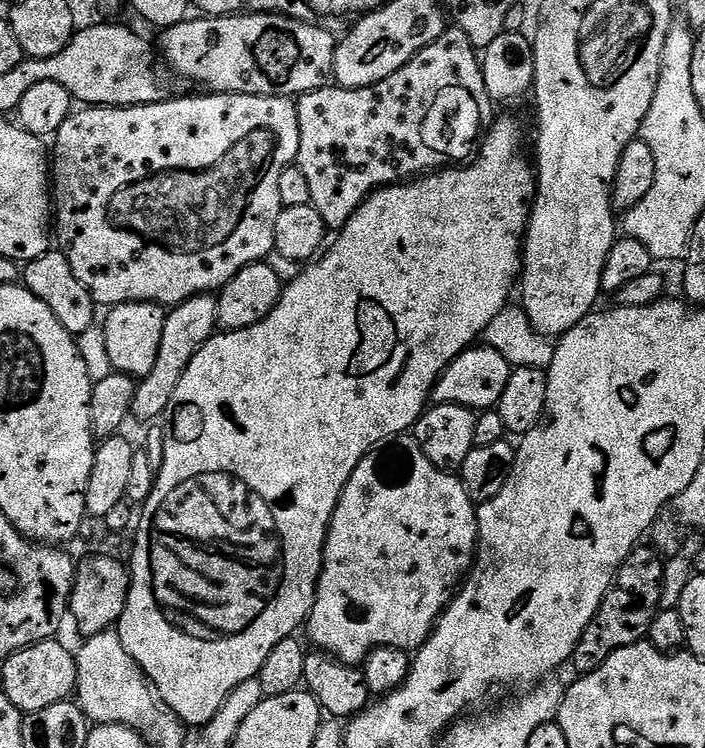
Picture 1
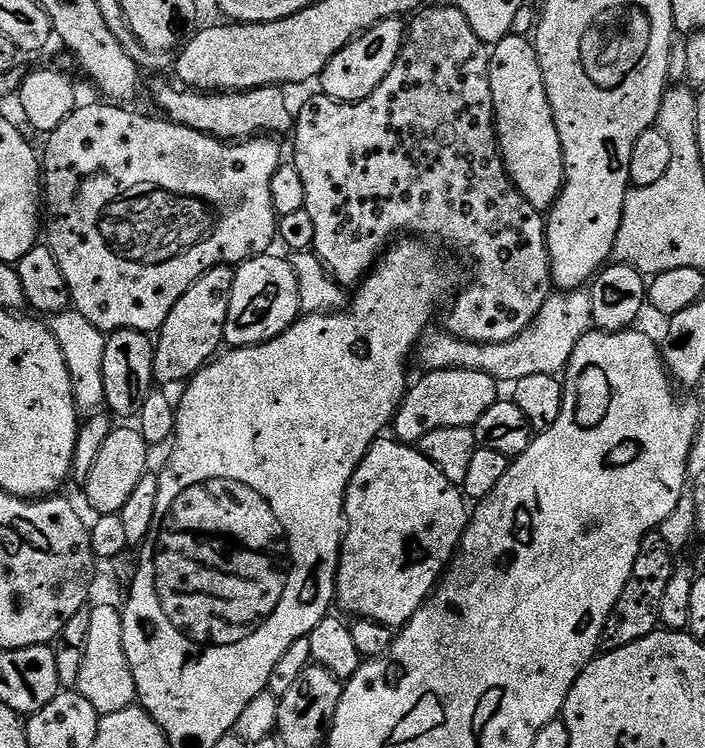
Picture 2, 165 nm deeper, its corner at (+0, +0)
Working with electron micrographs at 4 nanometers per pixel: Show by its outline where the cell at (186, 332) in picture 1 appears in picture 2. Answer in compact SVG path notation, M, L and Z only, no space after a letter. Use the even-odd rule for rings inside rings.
M218 264L202 274L202 278L198 278L198 282L194 282L194 286L190 286L182 298L178 298L174 310L170 310L170 318L166 318L154 340L152 379L157 385L183 385L221 351L226 330L228 295L234 290L235 277L235 271L229 265Z

